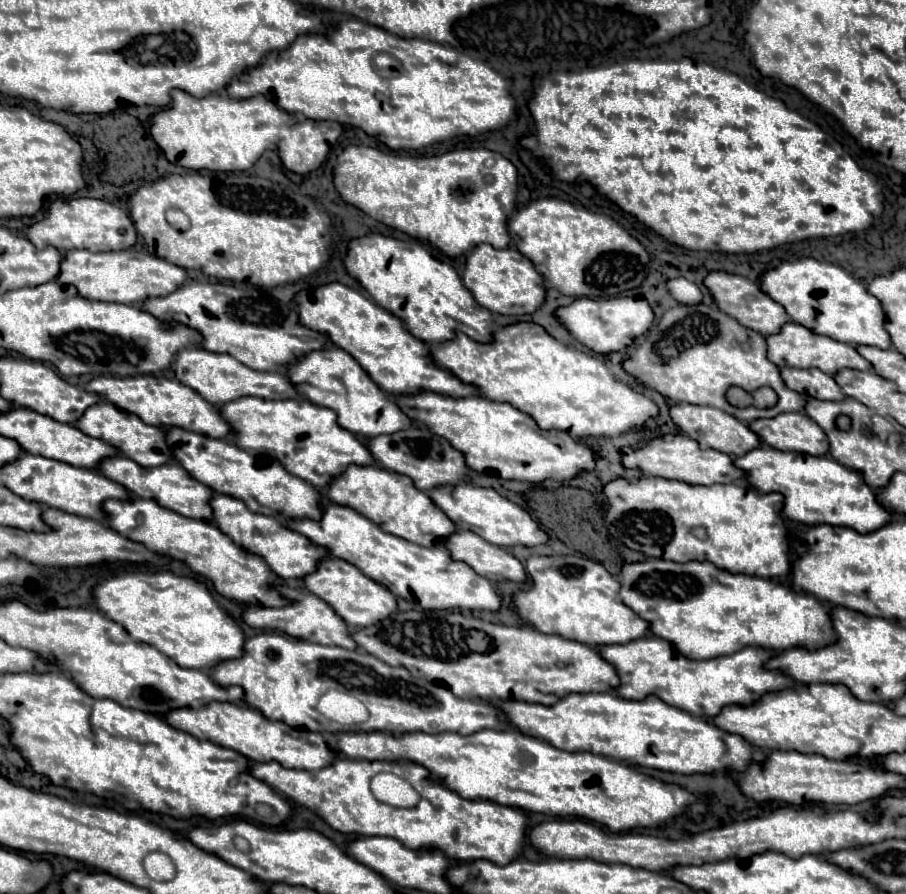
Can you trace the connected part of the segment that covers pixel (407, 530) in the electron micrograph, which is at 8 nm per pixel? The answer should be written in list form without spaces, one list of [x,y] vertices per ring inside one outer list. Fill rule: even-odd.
[[[350,464],[348,470],[332,478],[332,482],[326,488],[326,494],[328,500],[354,508],[358,514],[378,524],[384,532],[390,532],[414,544],[440,546],[446,542],[448,534],[454,532],[454,524],[448,520],[448,516],[430,500],[426,492],[414,488],[408,476],[398,476],[376,464],[370,466]]]

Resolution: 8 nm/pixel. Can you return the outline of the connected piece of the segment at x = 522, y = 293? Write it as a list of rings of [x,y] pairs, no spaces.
[[[478,244],[474,246],[464,264],[462,272],[464,286],[472,292],[474,300],[490,310],[492,314],[504,314],[504,316],[522,316],[532,314],[542,302],[544,302],[544,280],[532,266],[528,258],[524,258],[516,248],[492,248],[490,244]]]

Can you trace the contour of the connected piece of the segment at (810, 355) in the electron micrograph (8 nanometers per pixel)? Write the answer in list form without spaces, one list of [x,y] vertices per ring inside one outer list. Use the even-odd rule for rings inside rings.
[[[786,322],[778,334],[766,336],[766,346],[768,346],[768,360],[774,362],[778,368],[784,366],[794,366],[794,368],[818,368],[826,374],[834,374],[840,368],[856,368],[856,370],[870,370],[870,364],[856,352],[854,346],[832,340],[828,336],[812,334],[808,328]]]

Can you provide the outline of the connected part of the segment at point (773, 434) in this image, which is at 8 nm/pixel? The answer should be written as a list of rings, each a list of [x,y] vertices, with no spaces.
[[[784,412],[774,418],[758,418],[748,426],[762,444],[768,444],[776,450],[810,456],[824,456],[828,452],[826,434],[802,412]]]

